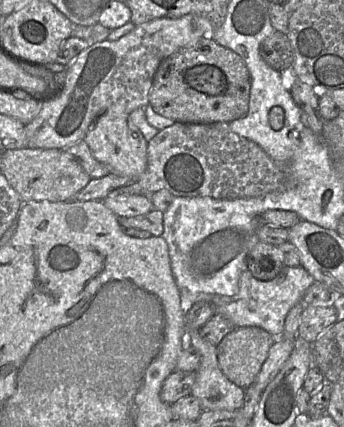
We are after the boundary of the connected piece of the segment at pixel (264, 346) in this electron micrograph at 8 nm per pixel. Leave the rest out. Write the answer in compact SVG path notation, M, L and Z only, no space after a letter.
M259 327L235 328L216 347L222 373L245 390L258 376L274 341Z

